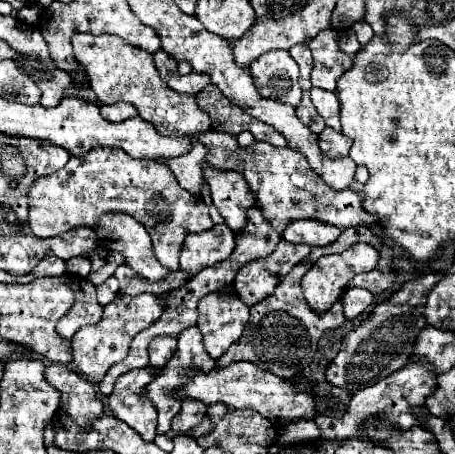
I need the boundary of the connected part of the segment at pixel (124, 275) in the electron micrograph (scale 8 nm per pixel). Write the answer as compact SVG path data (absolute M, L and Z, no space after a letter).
M119 265L117 271L115 271L115 277L119 279L121 293L131 295L131 297L137 297L137 295L141 295L145 291L157 293L157 295L165 295L167 293L167 285L151 285L147 281L141 281L139 275L129 265Z

